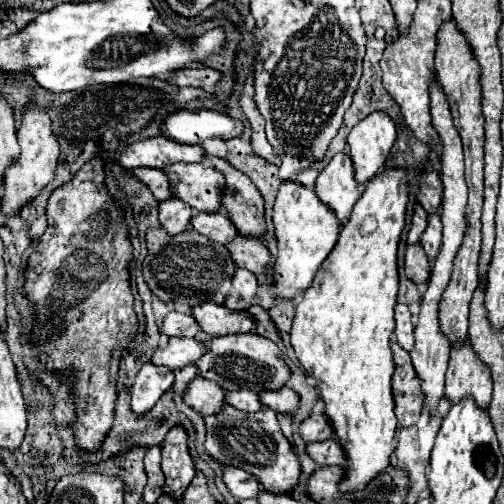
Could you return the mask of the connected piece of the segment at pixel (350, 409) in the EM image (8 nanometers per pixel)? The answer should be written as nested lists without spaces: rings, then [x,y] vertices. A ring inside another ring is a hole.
[[[370,114],[360,120],[352,132],[348,134],[350,158],[354,162],[356,182],[364,186],[360,200],[354,204],[352,216],[346,226],[340,230],[338,244],[328,254],[324,264],[320,266],[312,286],[302,294],[296,304],[294,324],[290,332],[290,344],[296,352],[298,362],[304,366],[308,376],[316,378],[316,386],[320,398],[324,402],[324,416],[334,428],[334,438],[340,442],[346,454],[344,480],[340,482],[340,492],[356,492],[366,488],[368,482],[378,478],[390,464],[396,450],[396,428],[398,420],[394,414],[394,396],[392,396],[392,350],[390,350],[390,334],[394,332],[394,306],[398,292],[398,266],[396,252],[398,240],[404,228],[406,202],[408,202],[408,184],[404,170],[384,170],[384,162],[390,154],[390,148],[396,140],[396,126],[386,114]]]

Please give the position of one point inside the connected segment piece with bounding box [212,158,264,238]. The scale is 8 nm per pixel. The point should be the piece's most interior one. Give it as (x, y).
(241, 200)

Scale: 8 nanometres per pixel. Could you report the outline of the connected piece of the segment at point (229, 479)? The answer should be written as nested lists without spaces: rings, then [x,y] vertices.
[[[224,466],[222,482],[234,498],[256,498],[256,494],[260,494],[260,484],[256,484],[256,478],[234,466]]]

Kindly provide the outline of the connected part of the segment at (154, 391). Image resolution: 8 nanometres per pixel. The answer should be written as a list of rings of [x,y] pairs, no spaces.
[[[150,362],[142,364],[130,388],[130,410],[134,416],[144,416],[154,408],[158,398],[172,386],[174,374],[168,368],[156,368]]]

